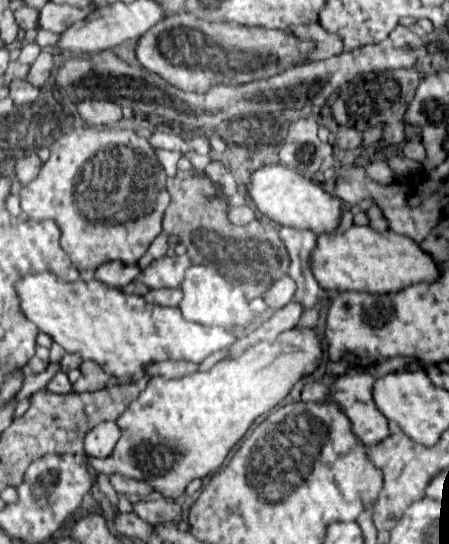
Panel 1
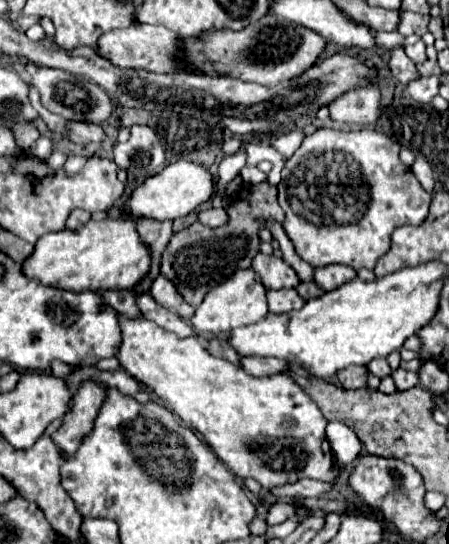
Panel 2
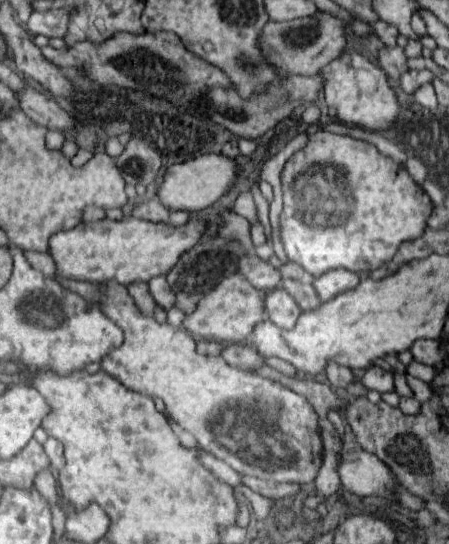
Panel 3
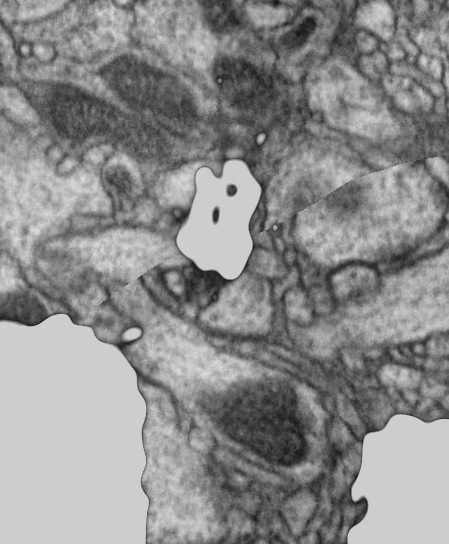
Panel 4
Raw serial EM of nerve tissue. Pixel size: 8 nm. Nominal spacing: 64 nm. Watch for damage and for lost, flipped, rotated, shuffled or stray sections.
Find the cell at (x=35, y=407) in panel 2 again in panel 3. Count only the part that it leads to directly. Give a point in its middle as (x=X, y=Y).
(x=10, y=421)

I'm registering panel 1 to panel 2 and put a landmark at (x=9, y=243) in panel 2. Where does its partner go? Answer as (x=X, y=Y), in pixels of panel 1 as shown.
(x=439, y=243)

